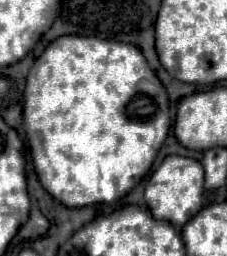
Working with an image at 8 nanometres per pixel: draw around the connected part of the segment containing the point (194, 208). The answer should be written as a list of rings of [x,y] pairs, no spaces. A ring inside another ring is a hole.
[[[167,155],[147,181],[145,201],[155,219],[165,219],[175,227],[185,225],[203,207],[203,167],[201,163],[191,157]]]

